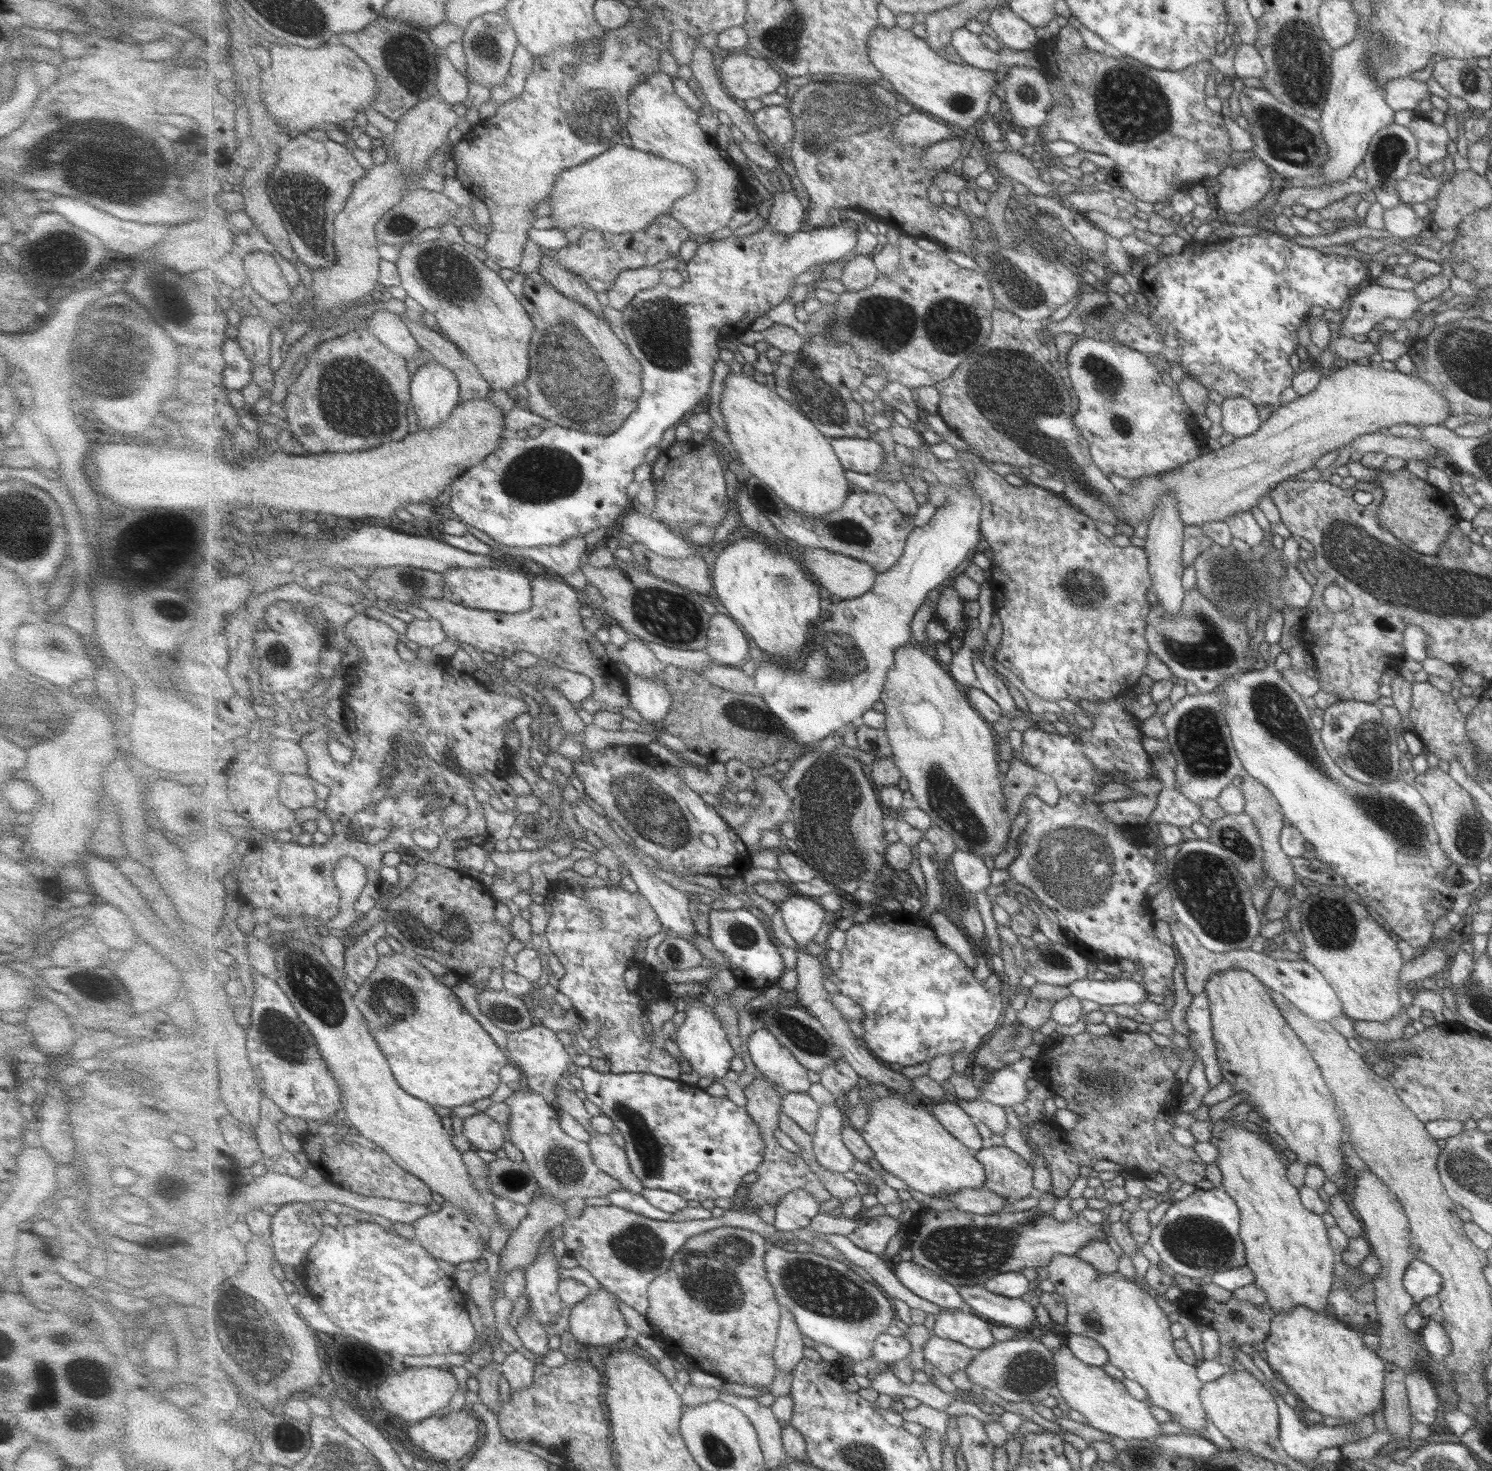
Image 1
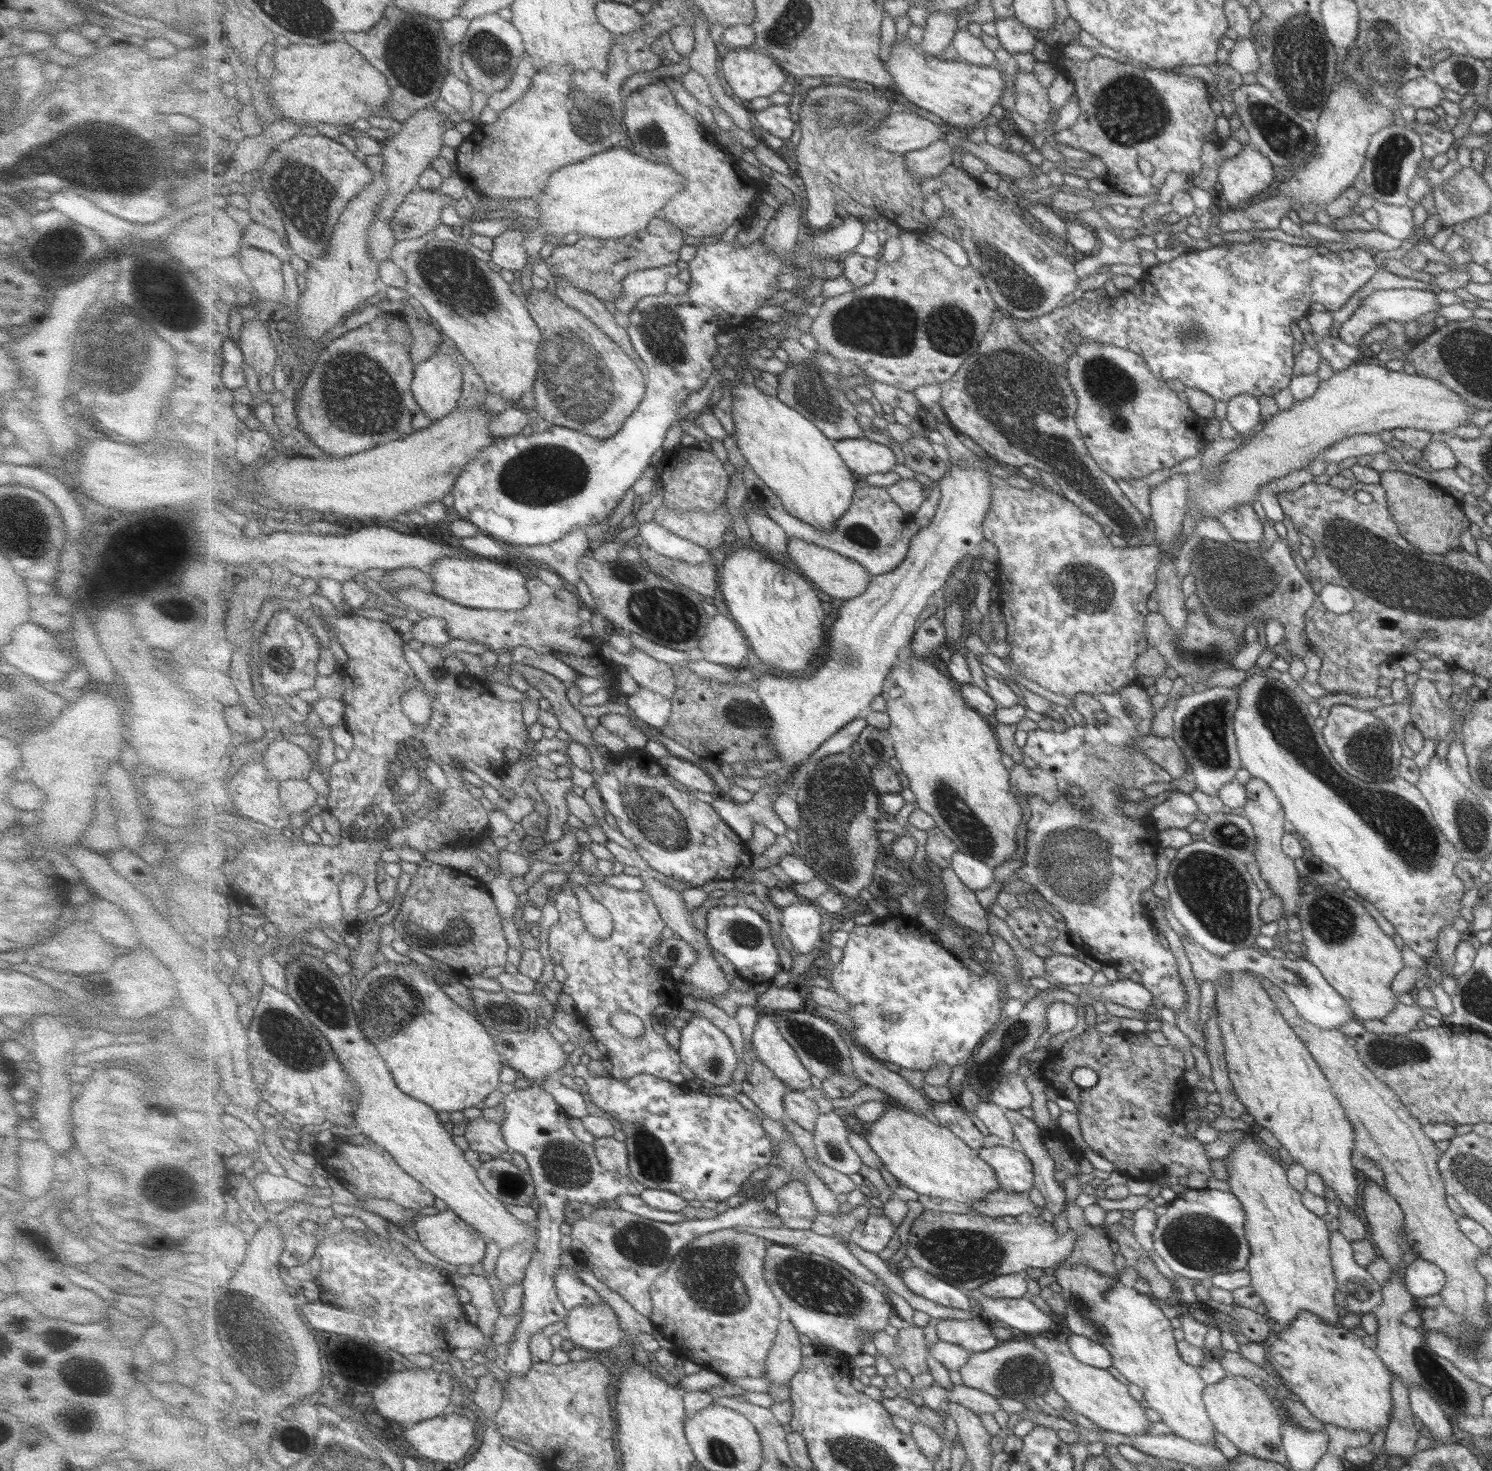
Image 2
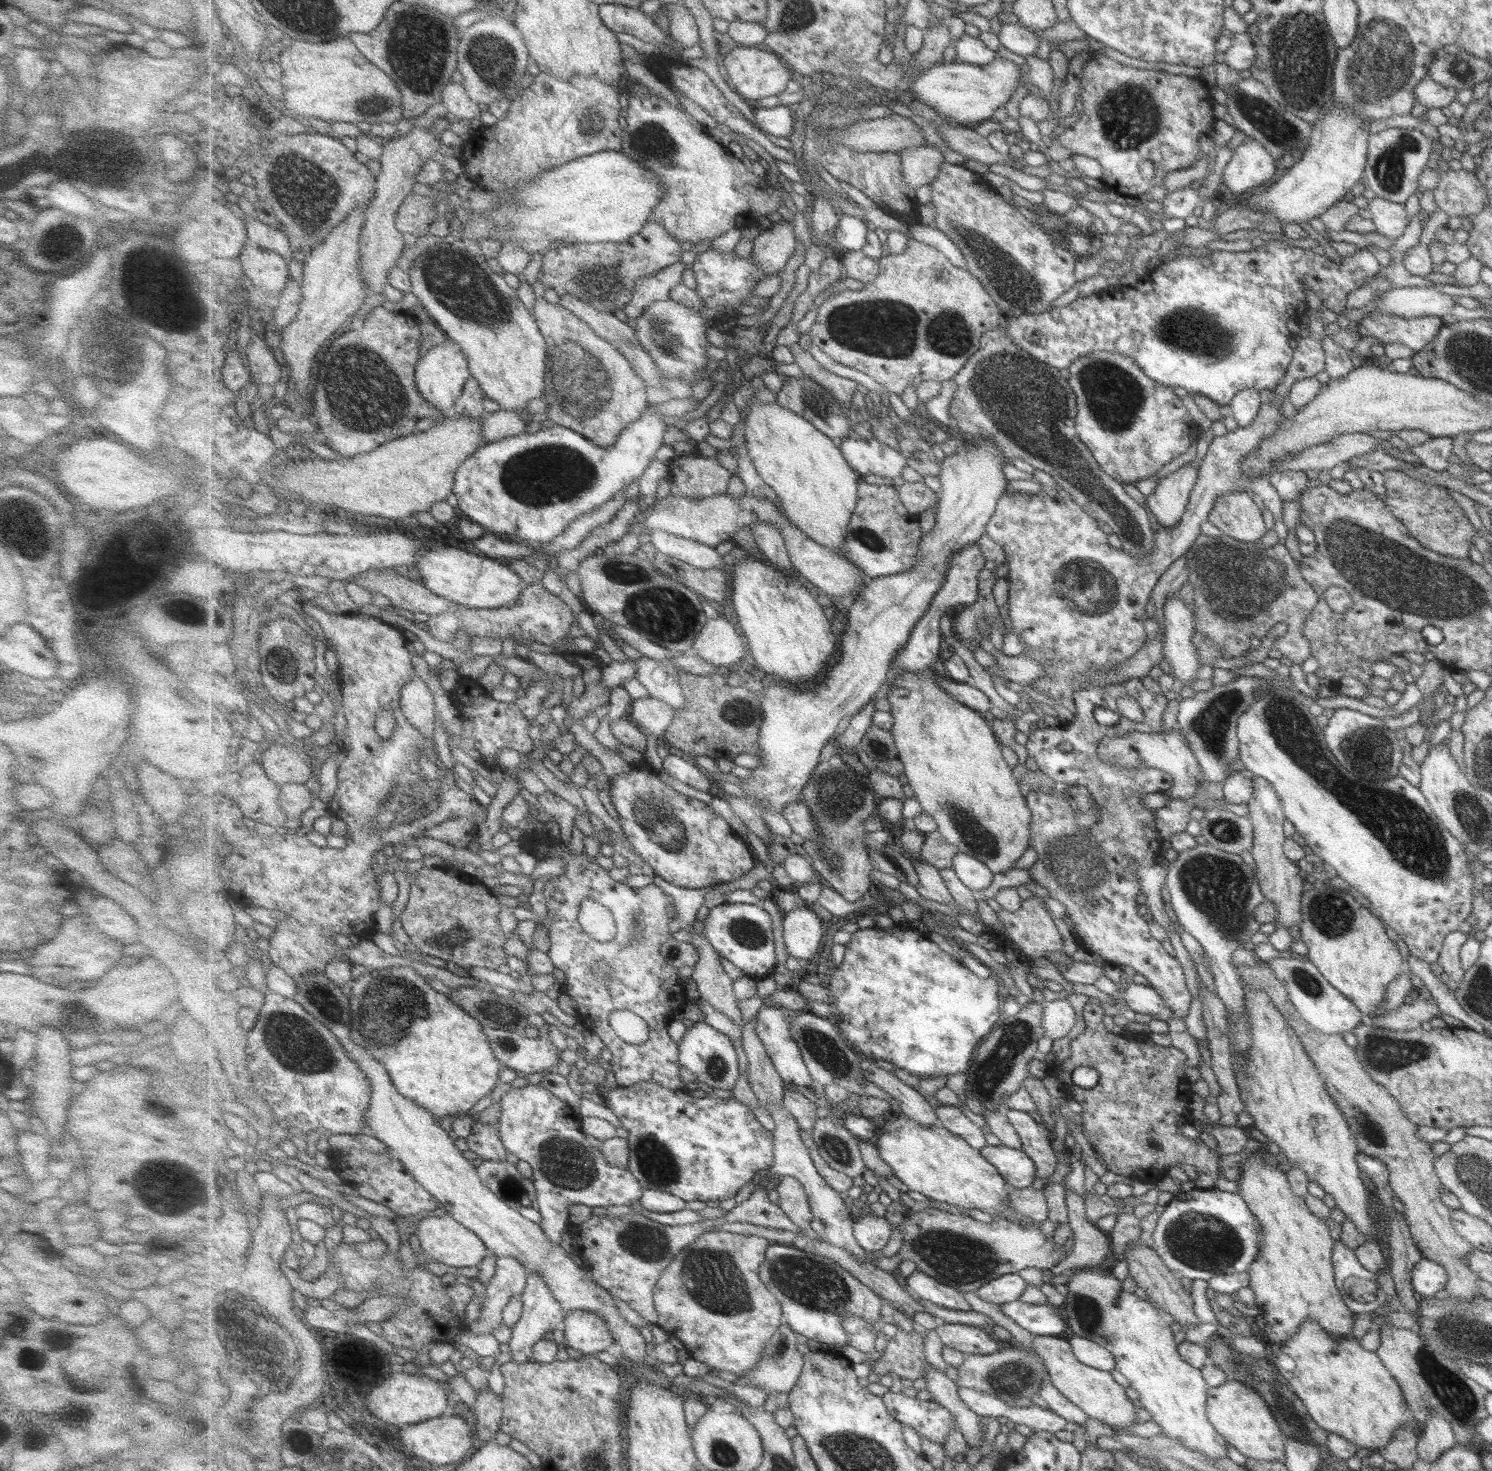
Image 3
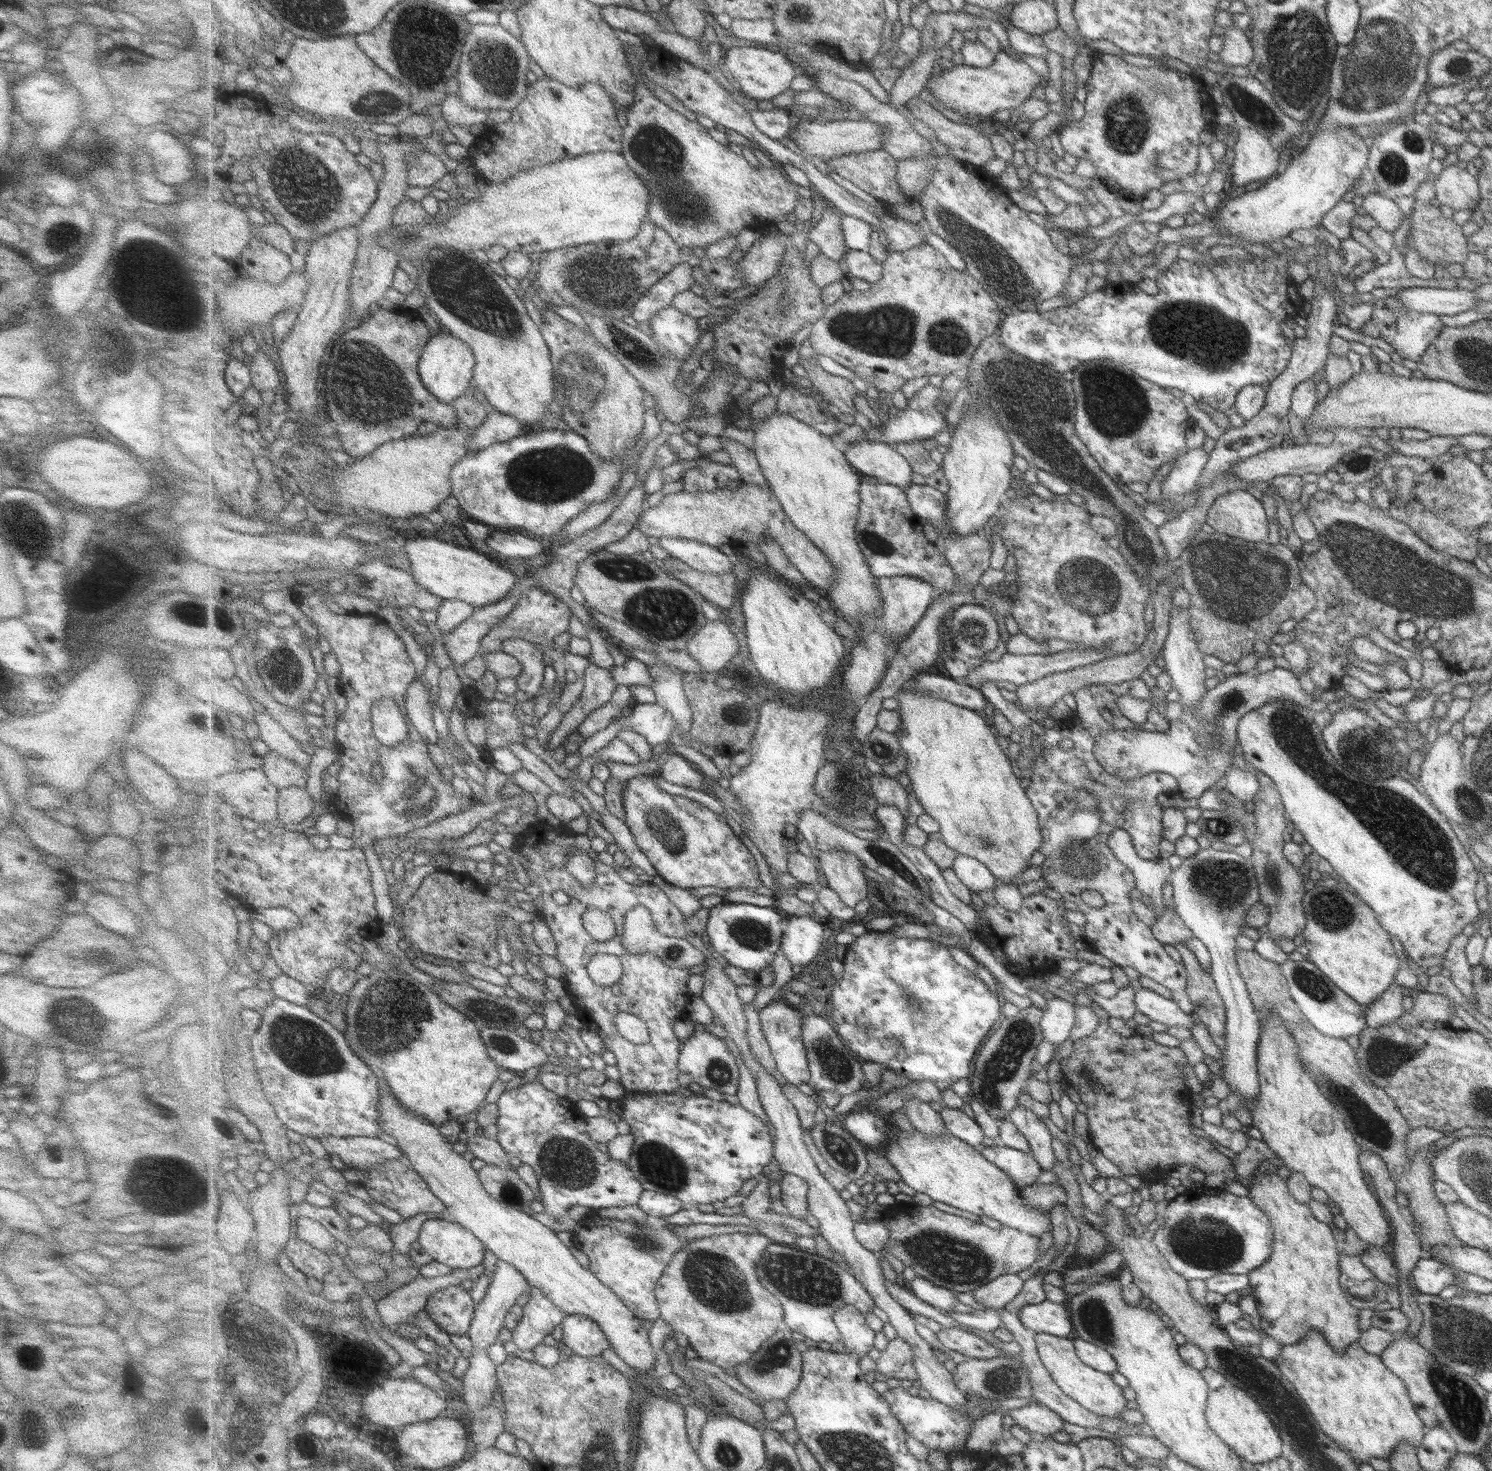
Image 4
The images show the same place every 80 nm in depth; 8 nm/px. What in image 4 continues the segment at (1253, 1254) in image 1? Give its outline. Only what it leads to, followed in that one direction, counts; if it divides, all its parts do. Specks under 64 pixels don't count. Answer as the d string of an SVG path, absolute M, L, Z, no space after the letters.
M1273 1173L1253 1174L1254 1183L1247 1189L1248 1199L1261 1209L1263 1216L1270 1222L1271 1228L1271 1255L1261 1267L1249 1272L1248 1286L1255 1299L1259 1326L1266 1337L1272 1338L1280 1345L1297 1344L1306 1336L1306 1332L1314 1330L1318 1332L1335 1353L1345 1353L1345 1349L1360 1337L1357 1325L1357 1308L1346 1300L1343 1290L1339 1287L1339 1261L1340 1246L1333 1239L1331 1230L1327 1224L1315 1220L1308 1206L1299 1204L1286 1189L1286 1182Z

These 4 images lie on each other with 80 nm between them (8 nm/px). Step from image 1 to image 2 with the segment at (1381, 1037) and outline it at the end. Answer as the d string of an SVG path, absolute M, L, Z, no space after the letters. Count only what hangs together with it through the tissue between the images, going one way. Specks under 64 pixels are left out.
M1395 1003L1392 1009L1382 1016L1381 1020L1365 1020L1359 1022L1363 1030L1371 1034L1383 1036L1401 1036L1416 1028L1417 1022L1423 1018L1424 1012L1415 1003L1405 1005Z

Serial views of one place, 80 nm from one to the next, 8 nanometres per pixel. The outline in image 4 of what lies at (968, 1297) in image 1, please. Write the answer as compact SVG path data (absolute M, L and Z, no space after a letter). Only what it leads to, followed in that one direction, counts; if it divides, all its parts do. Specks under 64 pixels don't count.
M1050 1301L1027 1306L1019 1311L1024 1325L1037 1333L1047 1333L1065 1338L1074 1329L1071 1313L1063 1306Z

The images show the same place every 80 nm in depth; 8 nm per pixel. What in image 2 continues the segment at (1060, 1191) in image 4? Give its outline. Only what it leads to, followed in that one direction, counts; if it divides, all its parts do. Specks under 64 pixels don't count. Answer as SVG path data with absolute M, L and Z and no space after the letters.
M999 1190L987 1198L978 1200L973 1209L993 1219L1003 1216L1039 1215L1040 1208L1029 1200L1029 1193L1014 1193Z

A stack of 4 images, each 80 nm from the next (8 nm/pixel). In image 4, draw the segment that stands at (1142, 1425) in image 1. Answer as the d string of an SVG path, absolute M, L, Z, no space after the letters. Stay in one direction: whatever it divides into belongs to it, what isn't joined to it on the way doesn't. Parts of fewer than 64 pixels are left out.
M1036 1333L1036 1345L1041 1362L1063 1392L1095 1414L1109 1418L1121 1416L1121 1412L1126 1406L1121 1389L1111 1381L1109 1374L1098 1372L1079 1360L1074 1341L1068 1340L1066 1337Z

